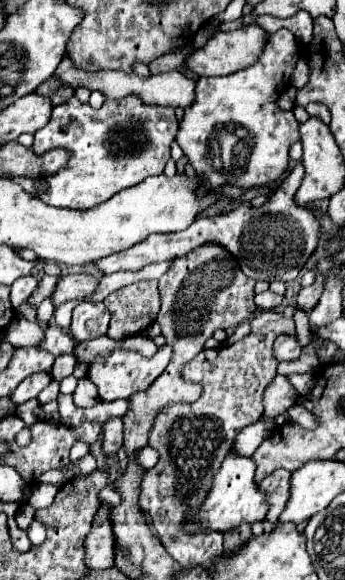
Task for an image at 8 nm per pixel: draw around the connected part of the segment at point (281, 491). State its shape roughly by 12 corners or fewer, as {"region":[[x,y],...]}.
{"region":[[275,470],[259,488],[269,494],[267,520],[279,520],[289,494],[289,470]]}

